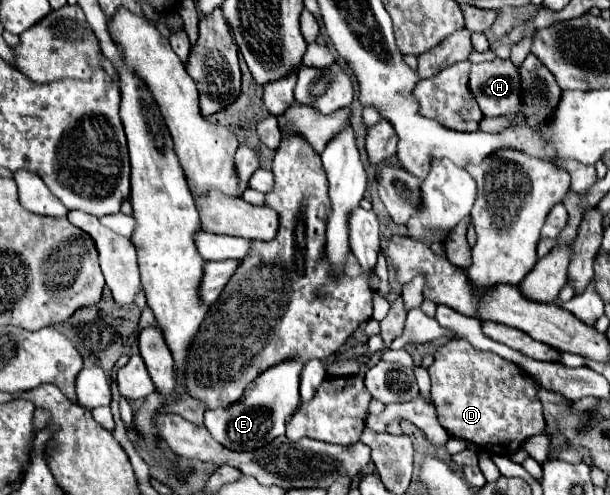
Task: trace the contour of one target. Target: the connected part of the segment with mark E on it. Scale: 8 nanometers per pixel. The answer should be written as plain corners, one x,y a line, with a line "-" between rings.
297,360
271,366
271,370
265,370
259,378
255,378
255,382
251,382
251,386
247,386
239,402
219,410
207,410
205,428
209,430
213,440
235,452
251,452
269,444
273,438
283,436
287,420
291,418
291,414
297,410
301,402
297,390
301,368
303,362

